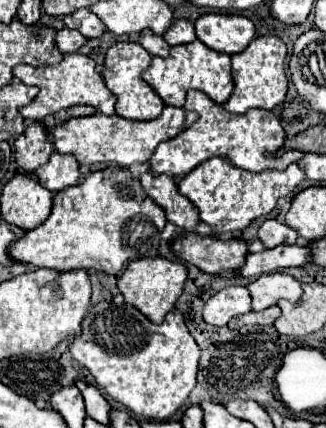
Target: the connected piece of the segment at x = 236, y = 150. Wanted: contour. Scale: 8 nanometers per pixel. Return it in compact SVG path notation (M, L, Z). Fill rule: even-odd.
M191 89L187 93L185 109L193 109L199 113L199 119L177 137L161 143L149 165L153 173L165 175L185 175L195 169L199 163L211 157L227 155L237 167L259 173L261 169L287 169L291 163L299 161L305 153L279 153L285 143L285 131L279 119L267 109L249 109L243 115L233 115L223 109L223 105L215 105L203 91Z

